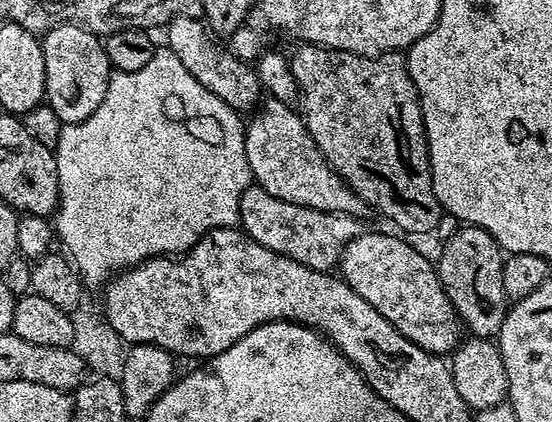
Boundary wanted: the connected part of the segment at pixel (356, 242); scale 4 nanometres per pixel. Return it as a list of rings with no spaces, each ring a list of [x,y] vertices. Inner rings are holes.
[[[362,230],[343,249],[340,278],[355,289],[355,293],[375,309],[375,313],[387,317],[387,321],[407,337],[407,341],[419,345],[419,349],[430,355],[448,356],[462,342],[463,324],[439,281],[431,259],[416,251],[408,238],[392,234],[380,235],[377,231]]]

